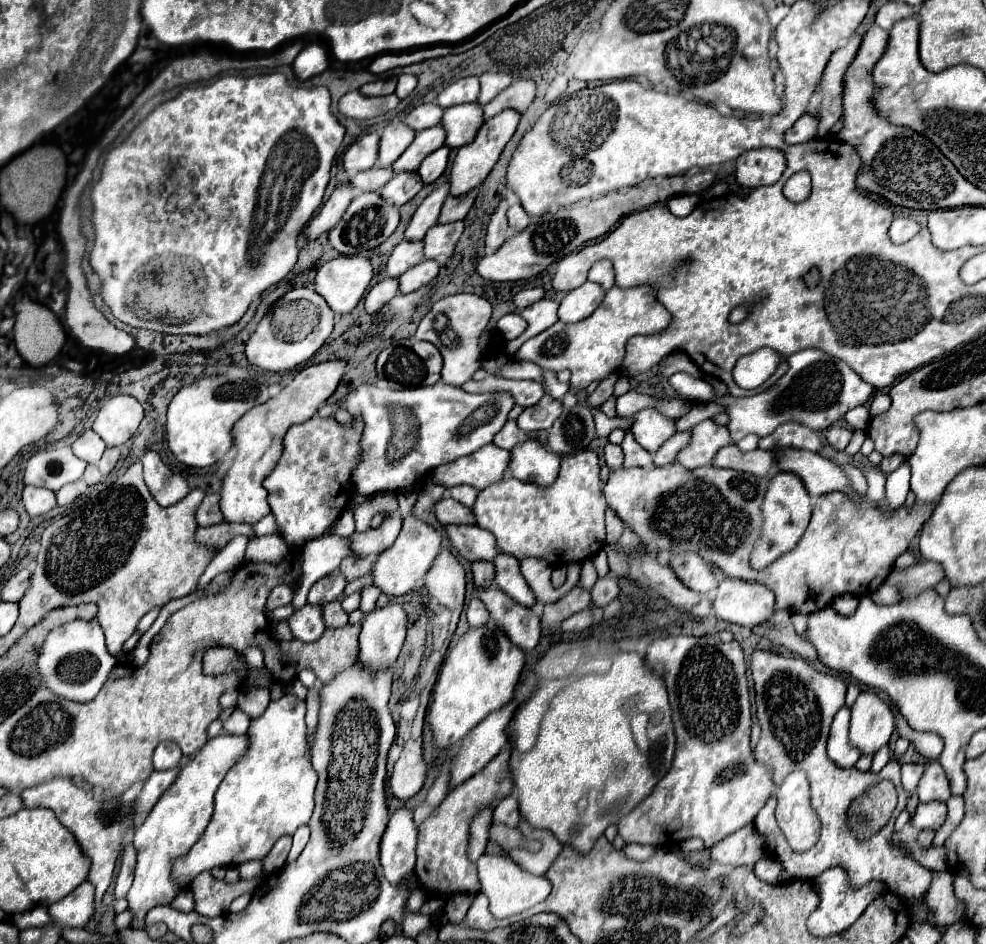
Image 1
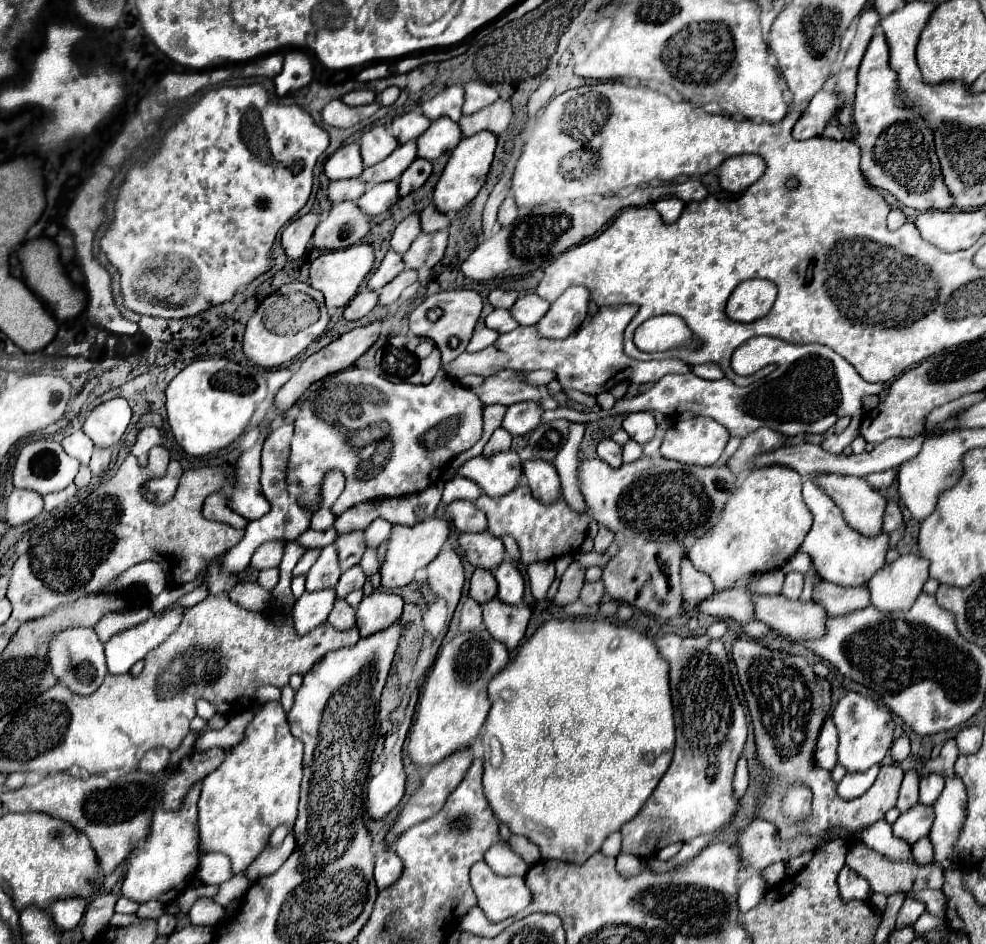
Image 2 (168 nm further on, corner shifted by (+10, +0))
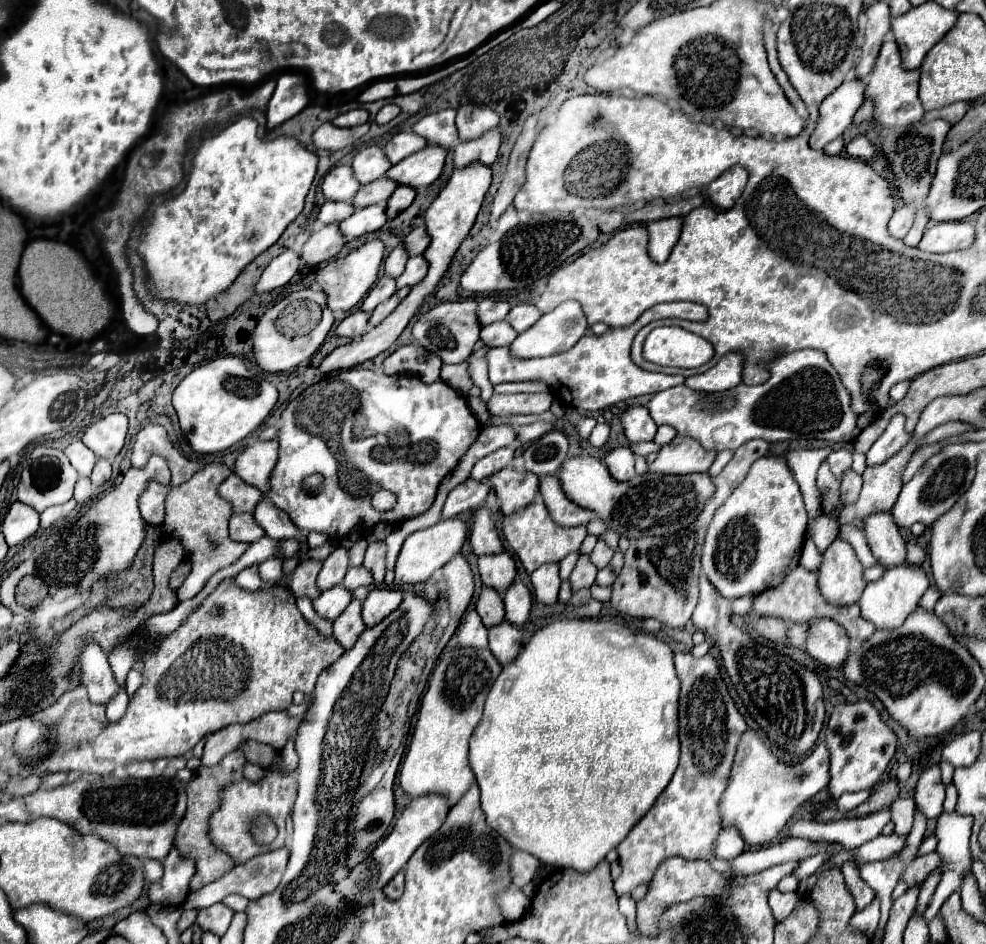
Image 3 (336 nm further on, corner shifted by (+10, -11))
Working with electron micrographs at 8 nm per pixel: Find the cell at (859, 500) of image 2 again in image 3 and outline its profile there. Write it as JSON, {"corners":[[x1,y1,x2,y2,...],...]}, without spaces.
{"corners":[[878,512,864,520,868,546,884,568,906,564,906,540,890,512]]}

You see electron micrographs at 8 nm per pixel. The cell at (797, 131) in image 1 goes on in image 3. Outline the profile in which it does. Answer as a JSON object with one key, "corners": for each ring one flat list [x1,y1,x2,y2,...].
{"corners":[[848,78,822,102,818,126,810,136,810,148,824,150,828,142,842,136,864,102,864,88,866,84,862,80]]}

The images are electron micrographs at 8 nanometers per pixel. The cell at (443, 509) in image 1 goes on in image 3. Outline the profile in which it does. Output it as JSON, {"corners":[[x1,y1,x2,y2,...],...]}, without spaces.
{"corners":[[480,508,474,514,474,522,470,528,470,542,472,542,476,556,504,552,504,546,498,536,498,530,494,526,494,520,486,508]]}

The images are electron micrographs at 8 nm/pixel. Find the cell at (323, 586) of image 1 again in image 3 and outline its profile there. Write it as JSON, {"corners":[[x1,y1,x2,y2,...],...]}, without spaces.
{"corners":[[338,546,326,560,324,560,324,566,318,574,318,586,320,590,328,590,336,584,340,584,346,576,346,570,348,570,348,550]]}

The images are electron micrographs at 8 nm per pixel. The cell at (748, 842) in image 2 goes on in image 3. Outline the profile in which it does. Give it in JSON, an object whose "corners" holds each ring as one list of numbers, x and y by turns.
{"corners":[[882,808,868,816,858,818,840,818,834,822,806,822,806,820,794,820,788,826,790,836,806,838,812,842,824,842,824,844,840,844,842,848,850,850,856,848,872,838,876,838,882,828,892,820,890,808]]}

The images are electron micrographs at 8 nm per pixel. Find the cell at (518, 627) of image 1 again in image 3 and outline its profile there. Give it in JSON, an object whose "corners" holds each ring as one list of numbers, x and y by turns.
{"corners":[[506,620,488,630,488,640,490,640,490,652,500,660,502,666,510,664,518,656,518,652,522,650,520,628,512,626]]}

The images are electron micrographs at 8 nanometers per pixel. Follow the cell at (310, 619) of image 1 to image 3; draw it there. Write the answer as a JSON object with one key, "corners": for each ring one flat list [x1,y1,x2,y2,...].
{"corners":[[342,584,334,586,334,590,322,592,318,600,314,600,314,610,318,616,326,620,336,620,352,602,352,592,346,590]]}

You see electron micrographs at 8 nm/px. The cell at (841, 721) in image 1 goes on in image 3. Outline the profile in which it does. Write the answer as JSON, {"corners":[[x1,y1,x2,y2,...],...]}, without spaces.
{"corners":[[748,728,742,734,736,750,728,788,720,798,722,828,734,826,750,848,772,842,778,832,790,822,794,812,830,782,828,770,830,752,824,744,818,744,802,762,784,764,764,744,764,740,760,740,760,734]]}

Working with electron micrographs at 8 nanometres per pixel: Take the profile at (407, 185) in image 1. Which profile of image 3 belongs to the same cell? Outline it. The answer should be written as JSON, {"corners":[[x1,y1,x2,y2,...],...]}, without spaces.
{"corners":[[374,204,374,206,366,206,356,210,350,218,346,218,344,222,338,224,342,236,346,240,354,240,358,236,362,236,364,232,374,232,378,228,382,228,386,224,386,204]]}

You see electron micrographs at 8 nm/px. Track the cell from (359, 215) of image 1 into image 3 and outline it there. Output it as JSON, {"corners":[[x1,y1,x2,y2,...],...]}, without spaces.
{"corners":[[328,224,322,226,318,232,314,232,308,242,302,246,300,258,308,264,308,266,316,266,328,258,334,258,342,248,344,248,346,240,338,230,338,224]]}

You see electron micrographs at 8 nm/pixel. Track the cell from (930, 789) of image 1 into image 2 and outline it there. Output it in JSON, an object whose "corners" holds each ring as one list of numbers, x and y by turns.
{"corners":[[928,773,920,779,920,803,934,805,938,795,944,789,944,779,938,773]]}

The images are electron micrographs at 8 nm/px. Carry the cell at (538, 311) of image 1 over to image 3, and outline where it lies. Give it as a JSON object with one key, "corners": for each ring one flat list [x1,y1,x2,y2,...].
{"corners":[[516,304,512,306,510,314,506,316,506,322,516,330,516,332,524,332,526,328,530,328,538,318,542,316,542,312,532,306,532,304]]}

